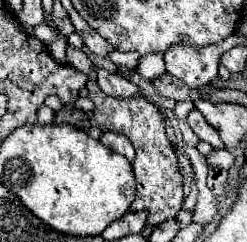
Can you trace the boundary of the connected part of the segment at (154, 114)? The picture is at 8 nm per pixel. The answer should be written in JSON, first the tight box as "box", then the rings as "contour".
{"box":[87,82,183,226],"contour":[[[87,82],[89,98],[95,102],[95,118],[97,124],[103,130],[113,130],[125,134],[133,146],[135,146],[135,160],[133,160],[133,172],[137,182],[137,194],[133,204],[129,206],[131,212],[147,210],[147,224],[157,226],[181,210],[183,204],[183,176],[179,172],[179,162],[173,144],[169,142],[165,134],[163,114],[159,108],[143,98],[129,98],[129,100],[117,100],[113,96],[105,96],[101,88],[95,82]]]}

